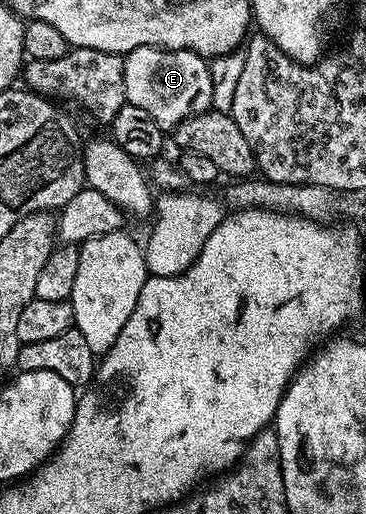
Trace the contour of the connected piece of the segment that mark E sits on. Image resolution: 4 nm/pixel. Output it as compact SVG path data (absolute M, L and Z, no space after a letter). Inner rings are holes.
M138 45L132 53L123 57L123 74L125 75L125 95L126 104L141 107L141 111L149 111L153 115L156 123L165 123L165 131L169 131L169 123L178 125L181 121L181 115L189 117L189 101L201 91L205 97L207 87L213 84L211 69L206 60L192 49L160 49L154 45Z

